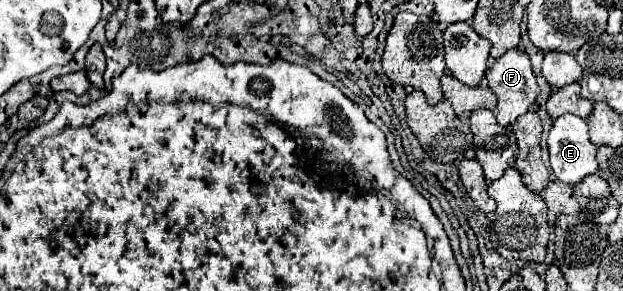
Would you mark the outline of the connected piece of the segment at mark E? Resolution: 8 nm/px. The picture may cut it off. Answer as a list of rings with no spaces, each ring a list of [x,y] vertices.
[[[562,114],[554,118],[554,126],[548,134],[548,150],[550,150],[550,166],[556,174],[558,180],[566,184],[578,184],[584,176],[594,174],[598,170],[598,160],[596,160],[596,150],[598,146],[590,140],[588,134],[588,122],[580,116],[574,114]]]

